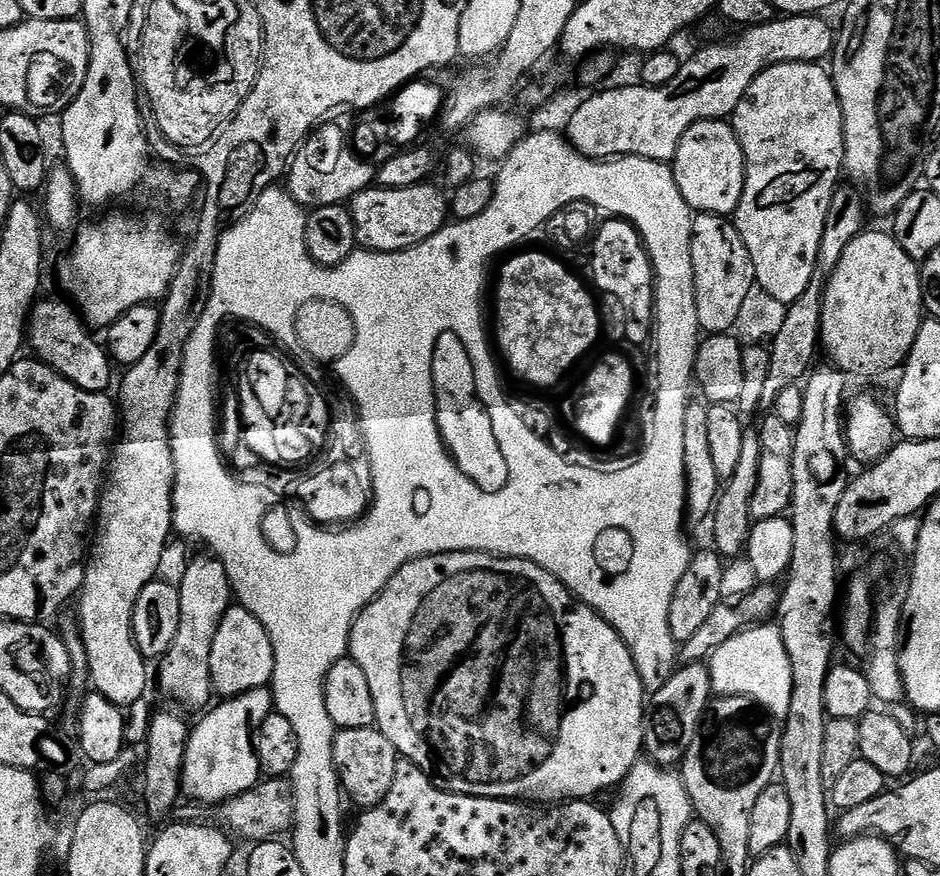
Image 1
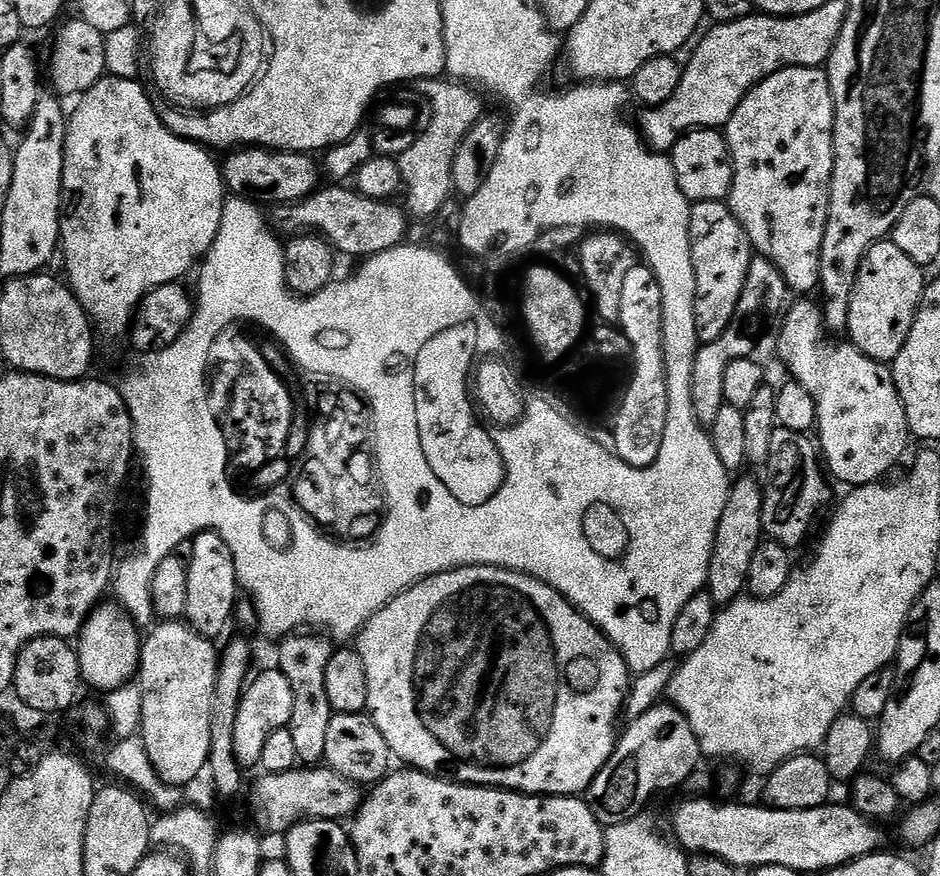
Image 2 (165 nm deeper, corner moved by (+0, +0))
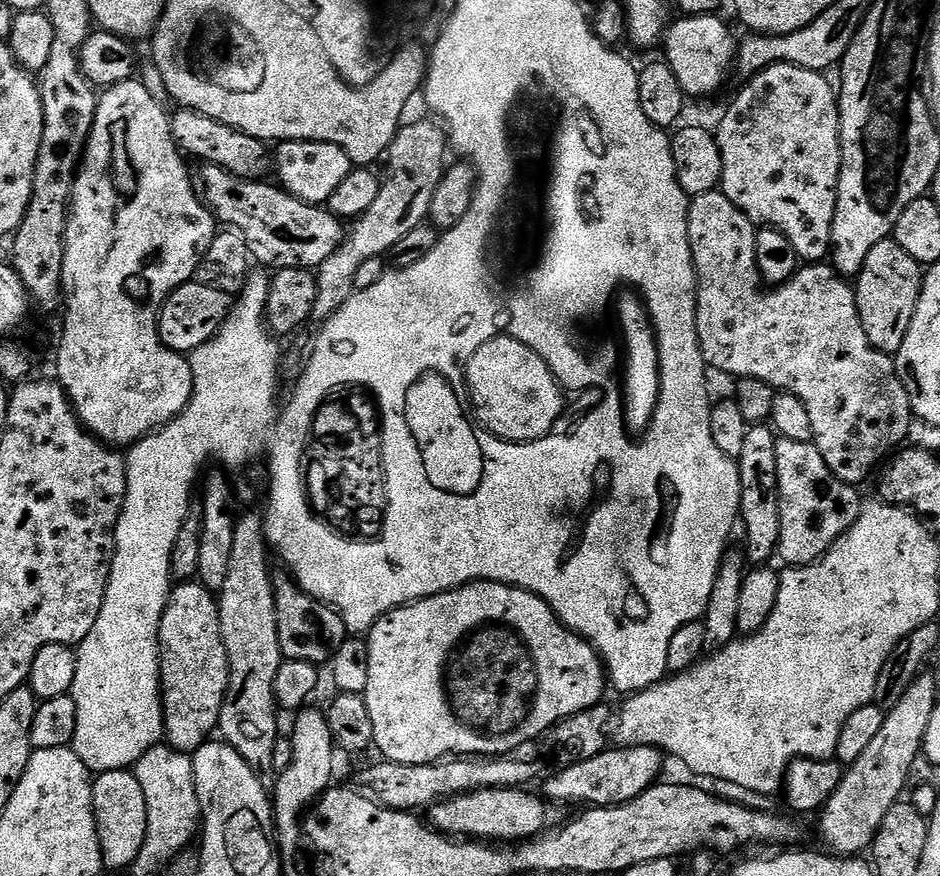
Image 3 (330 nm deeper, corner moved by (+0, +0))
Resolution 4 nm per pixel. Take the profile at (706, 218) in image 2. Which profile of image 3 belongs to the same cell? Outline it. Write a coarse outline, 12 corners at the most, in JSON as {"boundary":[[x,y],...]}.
{"boundary":[[691,197],[700,347],[793,392],[853,486],[912,397],[828,262],[765,290],[757,225]]}

